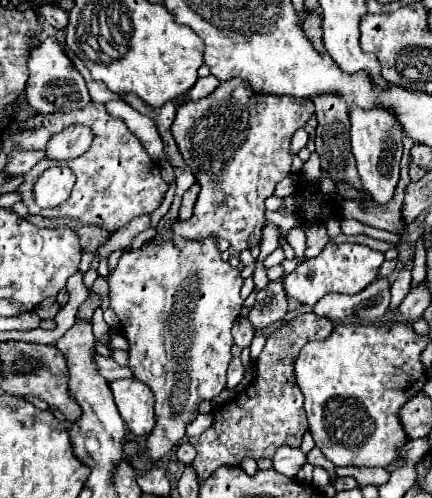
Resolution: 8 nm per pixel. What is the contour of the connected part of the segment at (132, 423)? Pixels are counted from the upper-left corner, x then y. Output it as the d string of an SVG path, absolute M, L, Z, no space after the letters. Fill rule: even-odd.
M117 379L111 385L115 405L133 435L149 435L155 427L153 393L139 379Z

